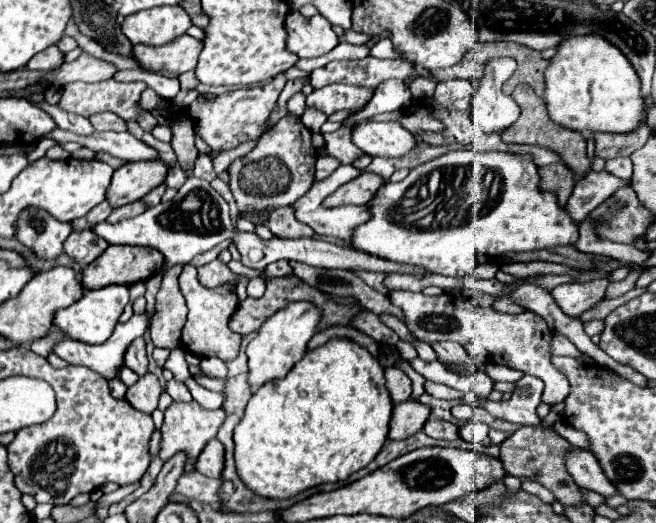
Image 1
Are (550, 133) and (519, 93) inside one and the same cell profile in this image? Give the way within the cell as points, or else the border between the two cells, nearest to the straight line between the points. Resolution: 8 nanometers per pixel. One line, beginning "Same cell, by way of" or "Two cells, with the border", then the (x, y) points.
Same cell, by way of (530, 115)

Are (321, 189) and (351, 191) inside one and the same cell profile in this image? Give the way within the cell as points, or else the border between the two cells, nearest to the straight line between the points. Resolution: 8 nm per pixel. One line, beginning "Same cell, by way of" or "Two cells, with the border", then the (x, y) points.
Two cells, with the border (361, 171), (356, 179), (337, 187), (333, 194), (323, 199), (323, 205), (333, 208), (343, 205), (367, 204)

